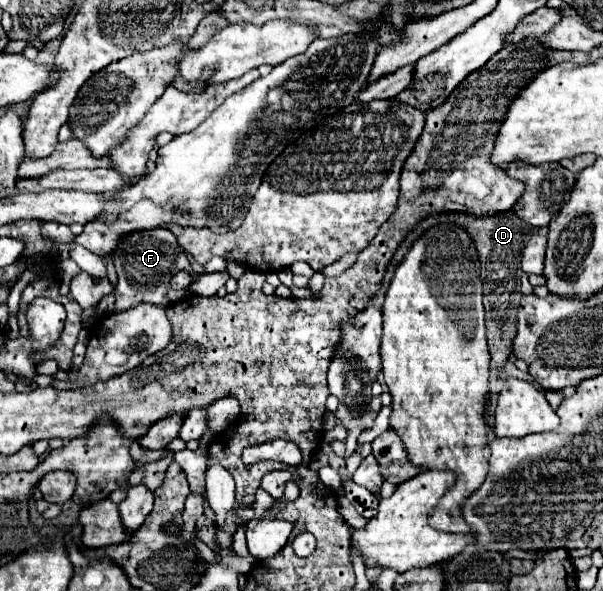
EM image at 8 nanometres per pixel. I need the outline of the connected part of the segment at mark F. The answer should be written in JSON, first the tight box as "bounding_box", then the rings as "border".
{"bounding_box":[113,227,191,311],"border":[[[165,227],[143,229],[143,231],[125,235],[119,241],[117,249],[113,251],[113,263],[115,263],[117,277],[119,277],[117,287],[115,287],[115,297],[117,297],[115,311],[129,309],[143,301],[165,305],[167,303],[165,295],[167,295],[171,277],[181,269],[191,271],[191,265],[189,265],[189,259],[183,247],[177,243],[177,237]]]}

